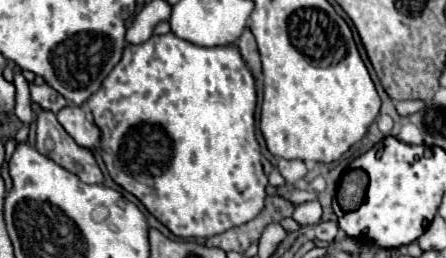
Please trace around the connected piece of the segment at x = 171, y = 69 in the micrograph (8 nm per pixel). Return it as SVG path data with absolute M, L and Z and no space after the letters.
M168 32L162 36L154 34L154 36L150 36L150 40L146 40L142 44L128 44L124 48L120 64L116 64L116 68L112 68L112 72L104 78L104 84L100 86L100 90L96 94L92 94L86 100L86 104L94 116L94 124L100 128L100 154L102 154L102 160L104 160L112 180L116 184L120 184L124 190L128 190L130 194L134 194L148 208L148 212L152 216L156 216L164 226L168 226L168 230L174 236L208 238L208 236L214 236L216 232L224 232L228 228L246 224L248 220L256 218L260 214L260 210L264 208L268 178L262 170L262 164L260 164L262 154L260 154L260 146L254 136L254 110L256 110L254 76L252 76L250 68L244 64L244 58L240 56L240 52L234 44L204 48L204 46L196 46L192 42L178 38L174 32Z

